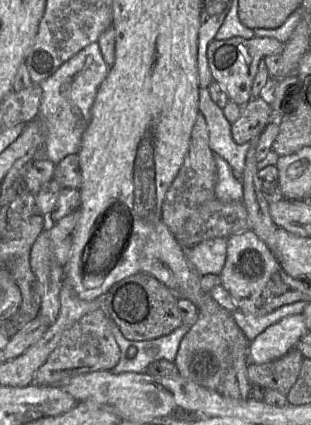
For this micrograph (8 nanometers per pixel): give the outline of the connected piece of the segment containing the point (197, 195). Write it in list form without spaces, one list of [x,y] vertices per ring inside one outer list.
[[[199,112],[191,134],[191,141],[184,163],[168,189],[162,204],[162,221],[175,238],[194,210],[206,201],[216,198],[217,167],[215,154],[210,148],[209,131],[204,116]]]

